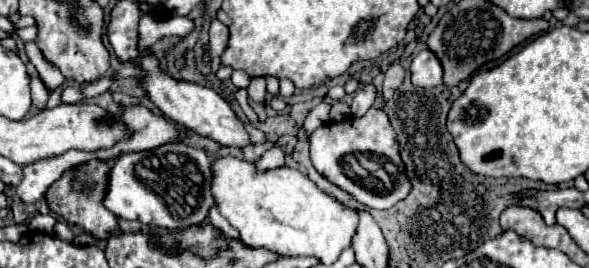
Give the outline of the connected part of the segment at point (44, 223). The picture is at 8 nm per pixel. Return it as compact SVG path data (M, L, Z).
M37 213L31 221L29 221L29 229L33 231L43 231L43 233L51 233L51 227L55 225L55 219L51 215L41 215Z

